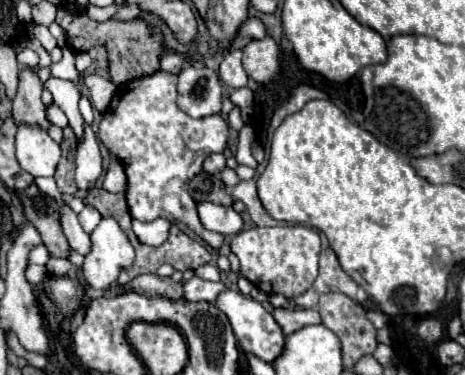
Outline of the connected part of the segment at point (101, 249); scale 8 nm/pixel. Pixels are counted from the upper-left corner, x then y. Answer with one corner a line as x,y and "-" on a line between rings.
102,218
90,240
92,248
84,256
82,276
88,286
106,290
122,270
132,266
134,250
114,218

